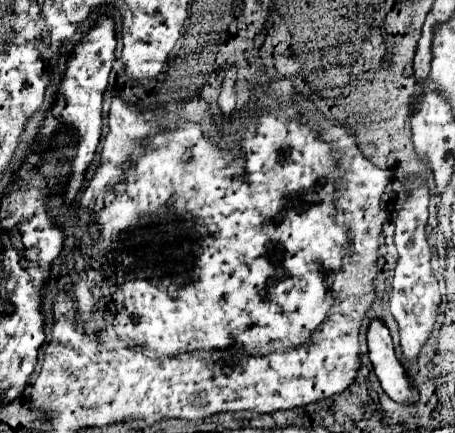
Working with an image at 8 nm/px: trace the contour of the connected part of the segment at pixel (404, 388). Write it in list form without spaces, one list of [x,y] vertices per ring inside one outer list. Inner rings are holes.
[[[374,320],[368,328],[368,356],[374,364],[374,372],[384,388],[384,392],[398,404],[416,404],[418,390],[408,378],[404,366],[396,358],[392,336],[380,320]]]

